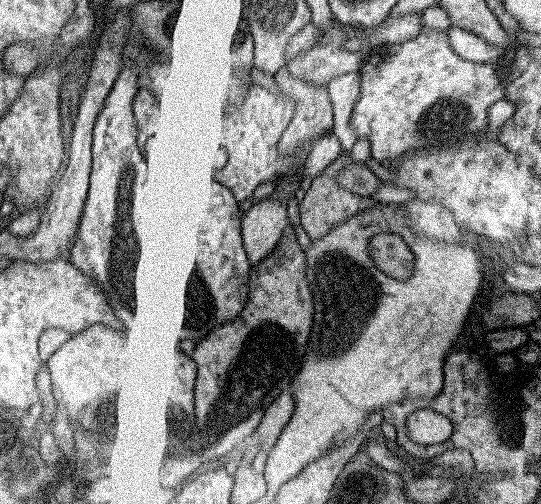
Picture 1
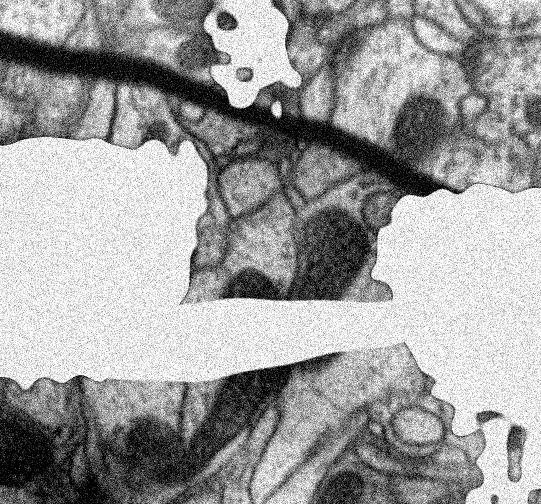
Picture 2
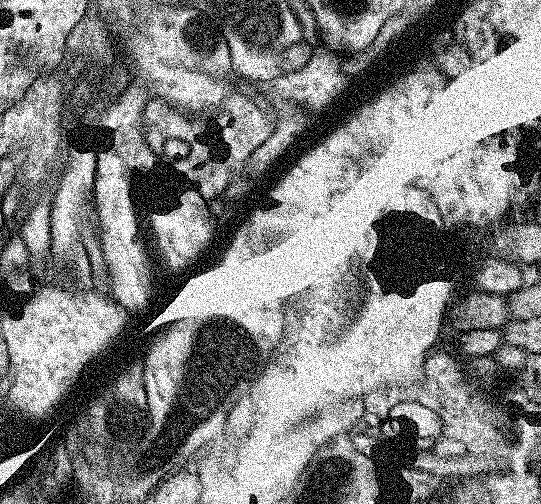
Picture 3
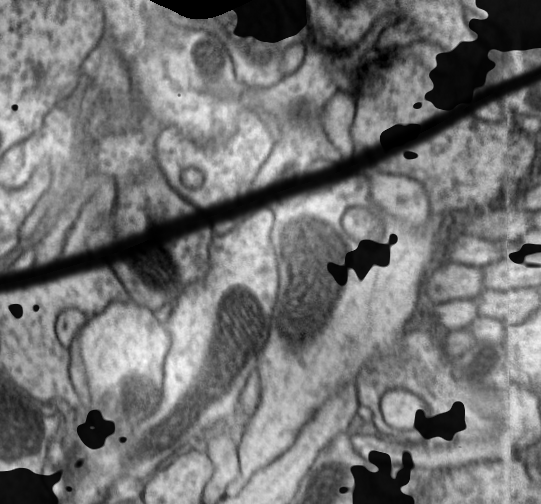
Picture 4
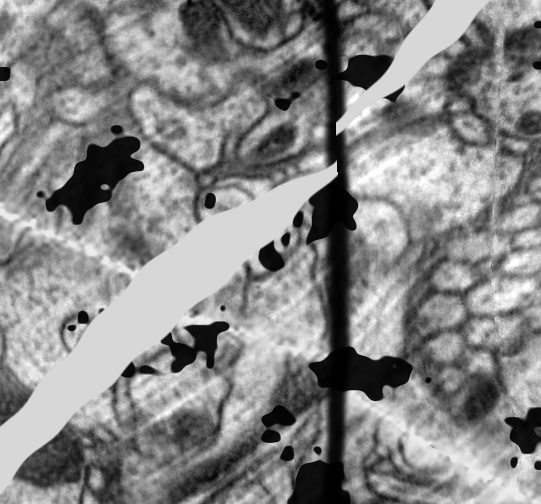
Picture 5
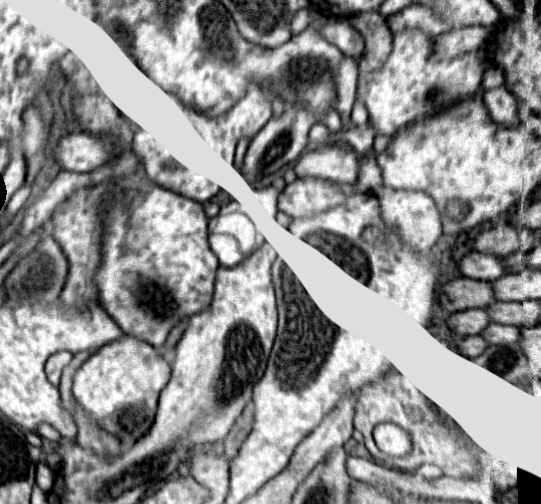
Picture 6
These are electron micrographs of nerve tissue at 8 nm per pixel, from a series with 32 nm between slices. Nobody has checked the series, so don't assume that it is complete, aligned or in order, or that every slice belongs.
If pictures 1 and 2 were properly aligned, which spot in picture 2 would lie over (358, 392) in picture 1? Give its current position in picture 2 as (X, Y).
(343, 394)

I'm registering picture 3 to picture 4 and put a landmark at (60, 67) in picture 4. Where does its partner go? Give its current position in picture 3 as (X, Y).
(42, 44)

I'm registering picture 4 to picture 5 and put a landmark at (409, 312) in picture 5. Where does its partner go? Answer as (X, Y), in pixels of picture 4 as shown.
(420, 277)

